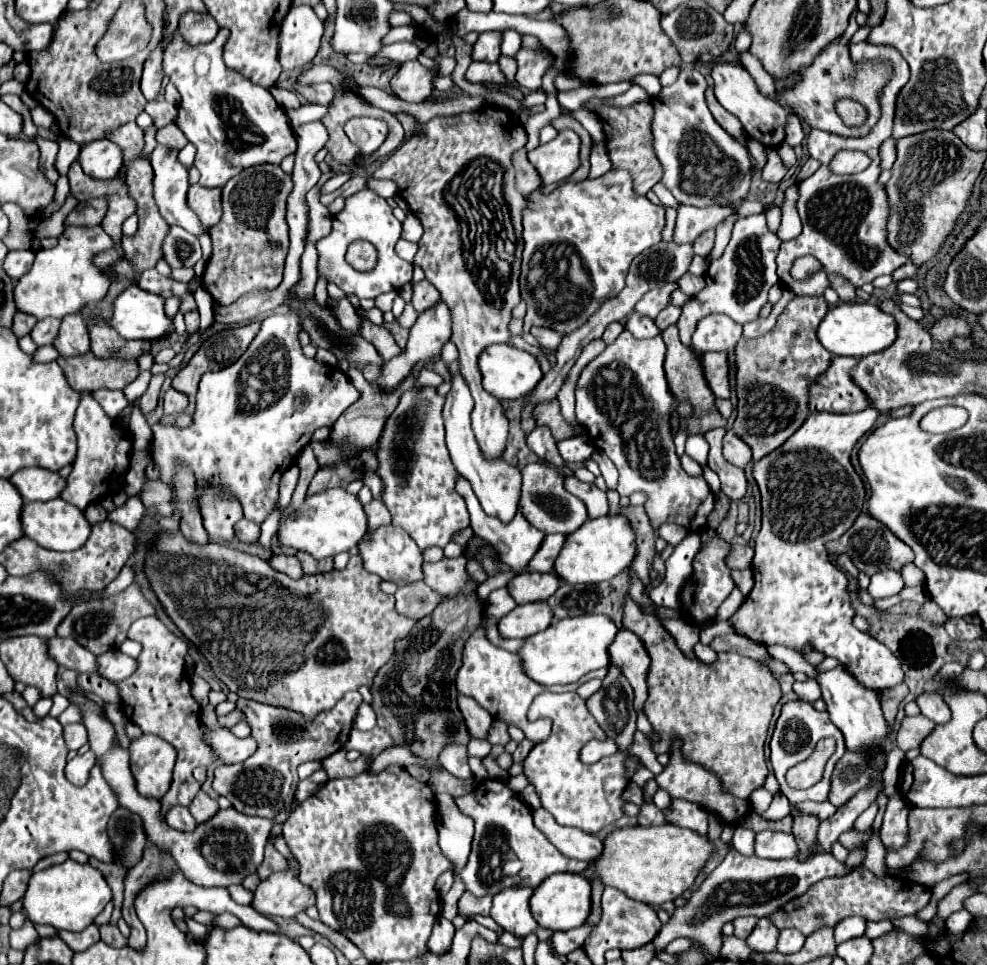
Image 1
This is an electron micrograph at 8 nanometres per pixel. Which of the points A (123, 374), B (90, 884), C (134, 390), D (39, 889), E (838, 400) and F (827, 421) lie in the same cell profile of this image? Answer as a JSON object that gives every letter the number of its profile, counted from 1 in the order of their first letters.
{"A":1,"B":2,"C":3,"D":2,"E":4,"F":5}

